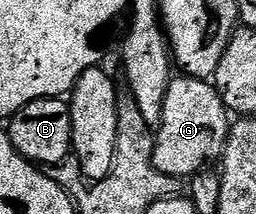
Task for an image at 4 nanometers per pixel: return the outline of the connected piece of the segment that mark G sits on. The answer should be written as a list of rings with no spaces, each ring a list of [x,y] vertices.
[[[180,74],[172,78],[164,97],[164,108],[161,109],[161,119],[155,131],[155,148],[151,161],[162,175],[172,175],[180,181],[192,175],[198,175],[211,162],[222,160],[223,150],[227,148],[227,133],[229,130],[229,112],[221,101],[217,89],[206,79],[195,79],[192,75]]]

